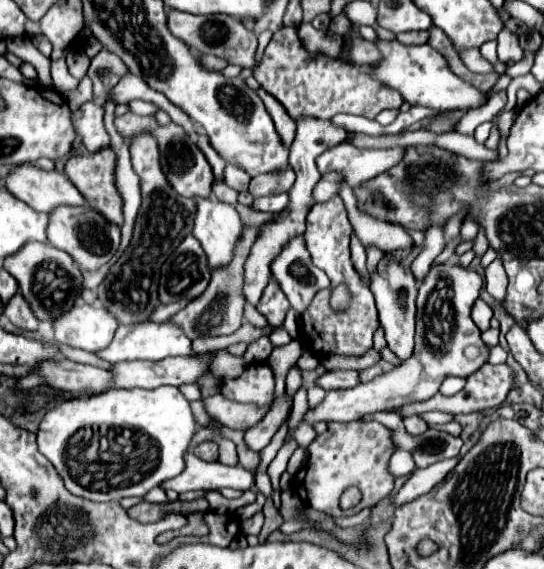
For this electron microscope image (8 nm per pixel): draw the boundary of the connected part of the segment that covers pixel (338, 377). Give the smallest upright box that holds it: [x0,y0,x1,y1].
[316,369,360,389]

